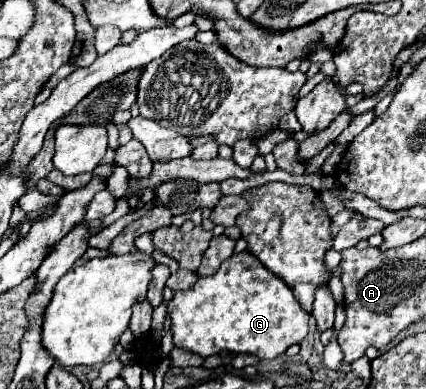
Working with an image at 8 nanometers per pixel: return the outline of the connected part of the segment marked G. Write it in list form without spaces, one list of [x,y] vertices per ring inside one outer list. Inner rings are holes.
[[[250,251],[234,253],[210,277],[198,277],[194,287],[176,291],[168,303],[174,345],[190,349],[200,357],[220,351],[250,353],[274,359],[308,333],[308,313],[292,295],[292,289],[274,277]]]

